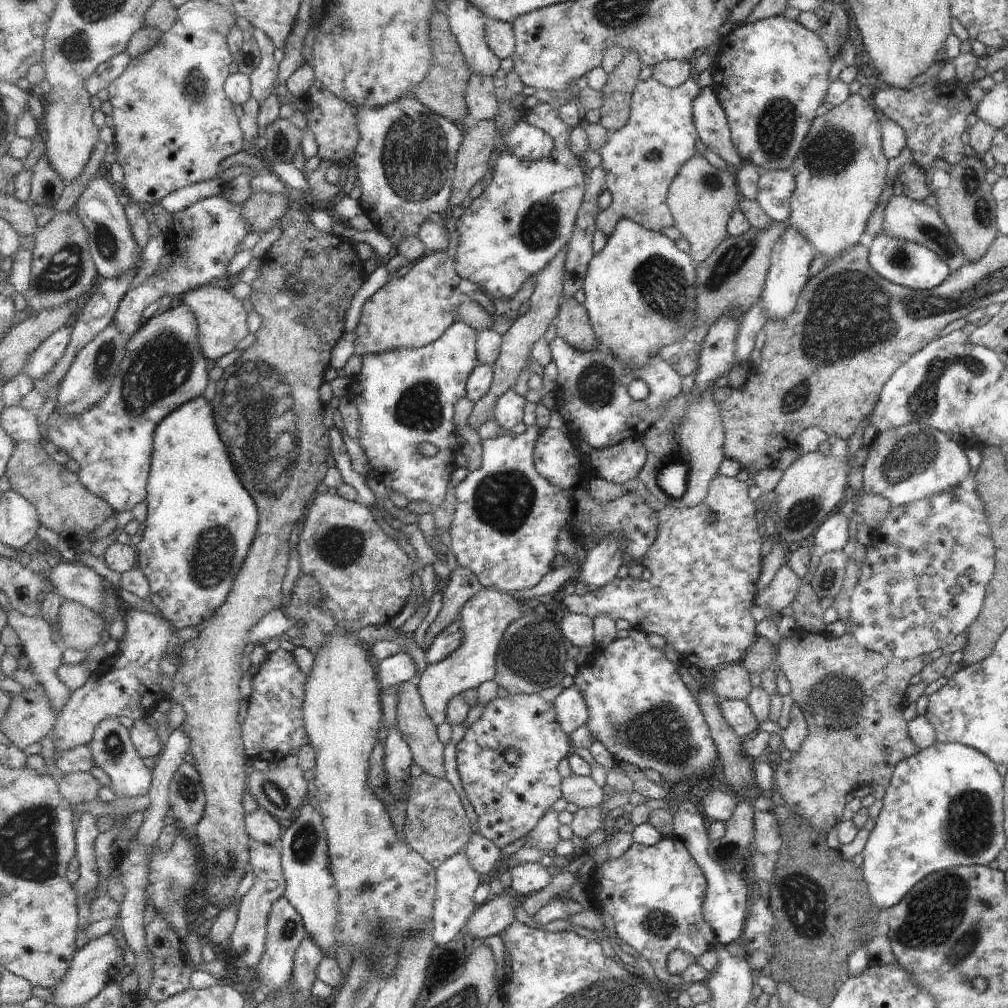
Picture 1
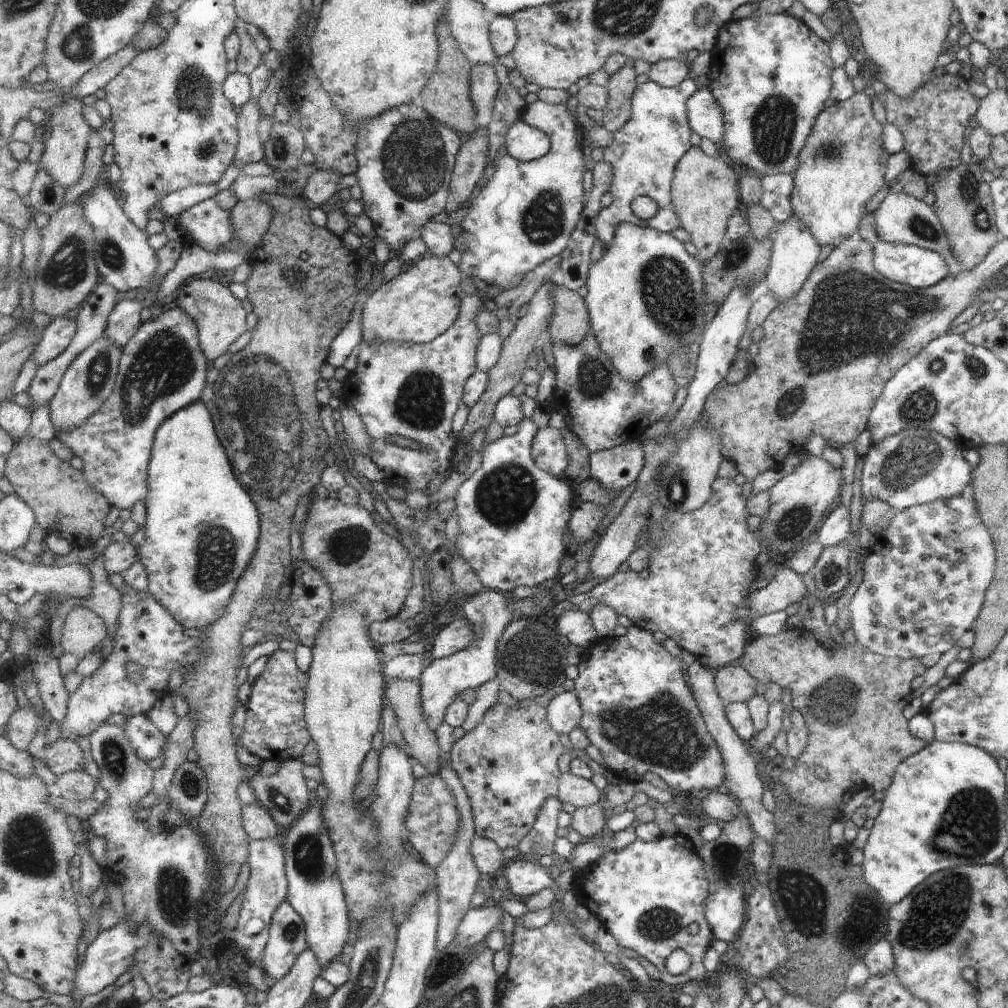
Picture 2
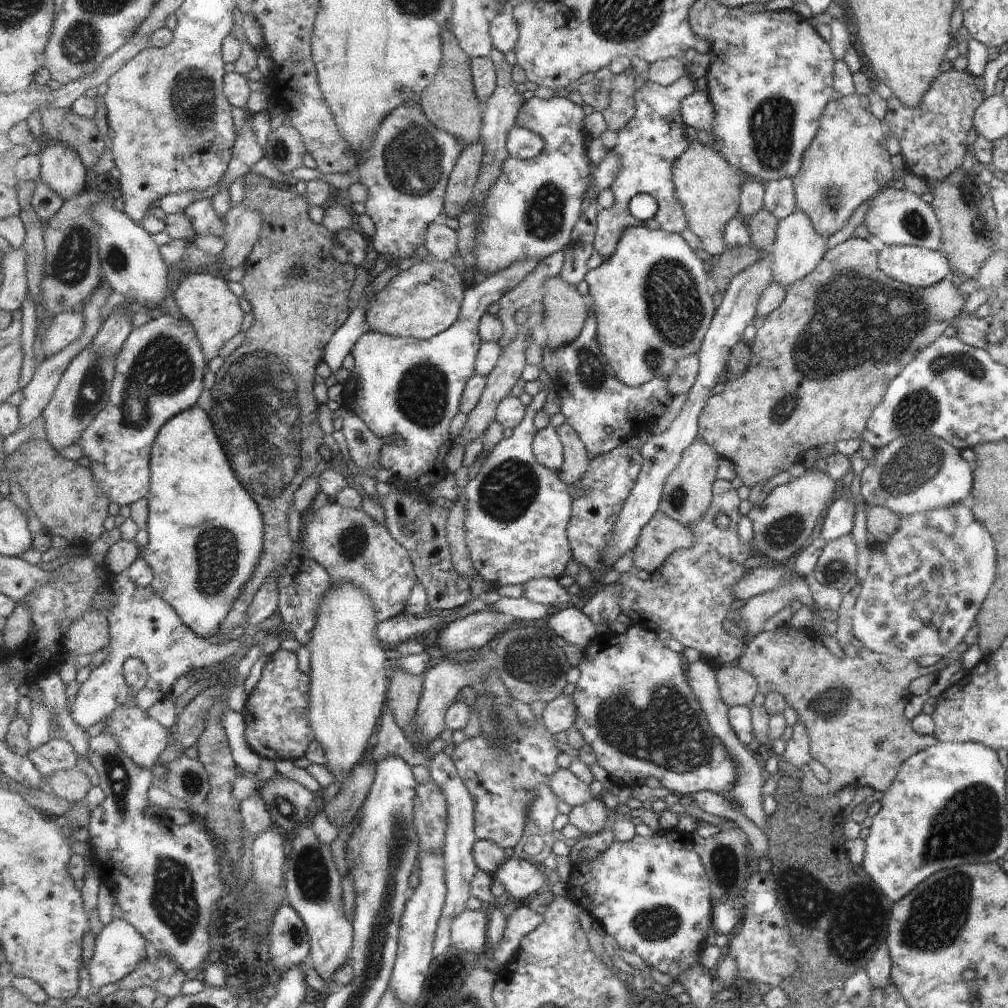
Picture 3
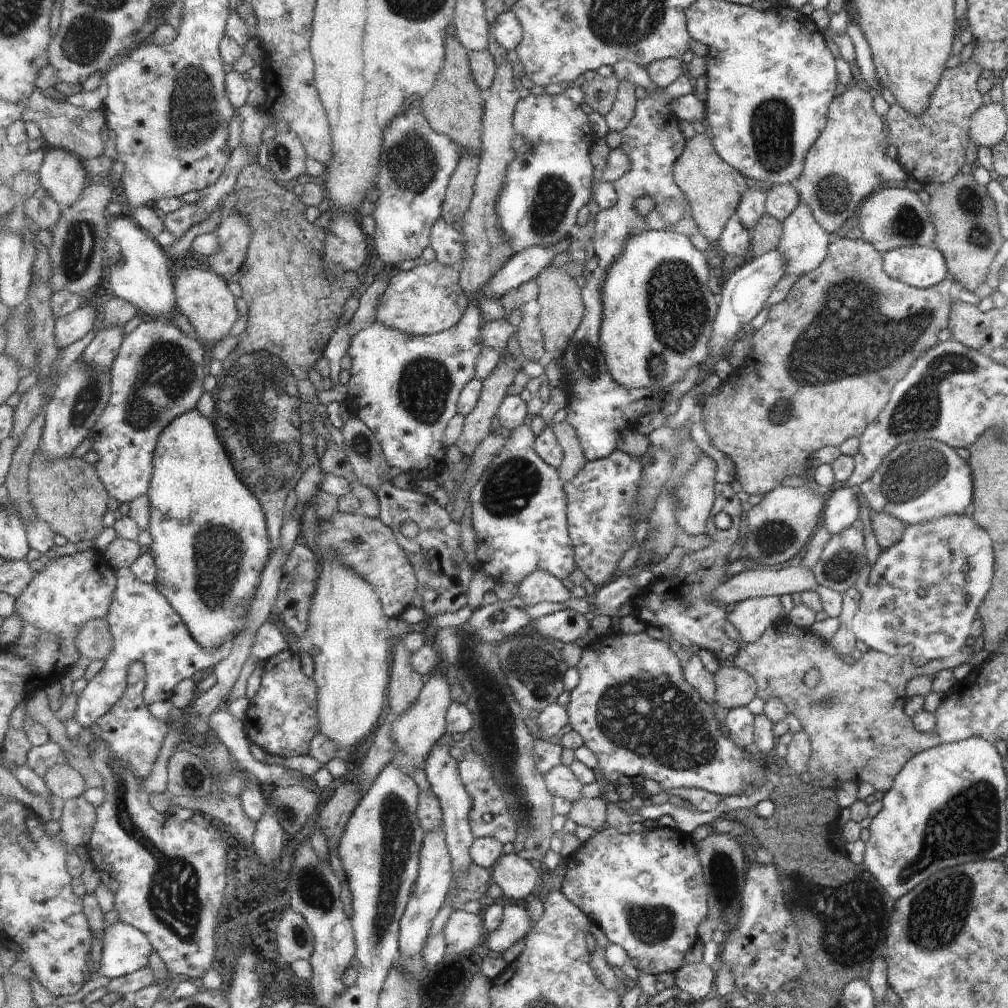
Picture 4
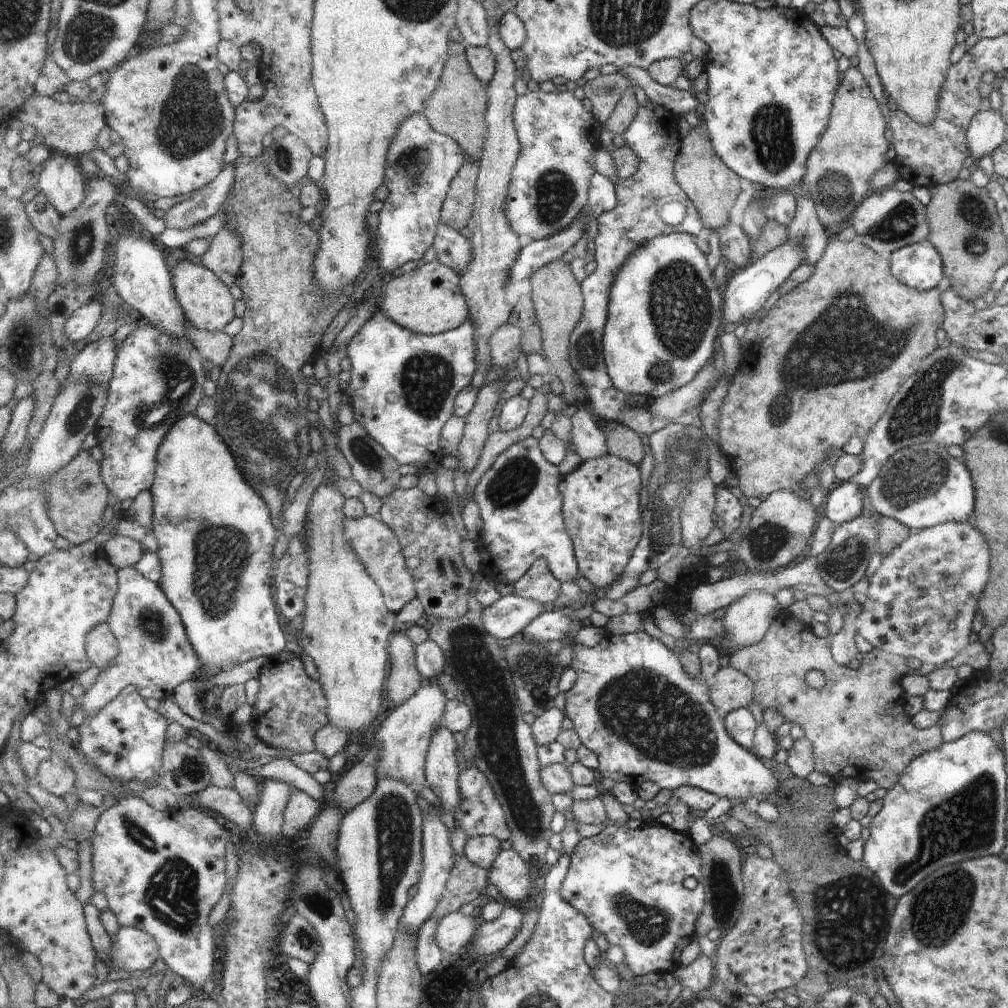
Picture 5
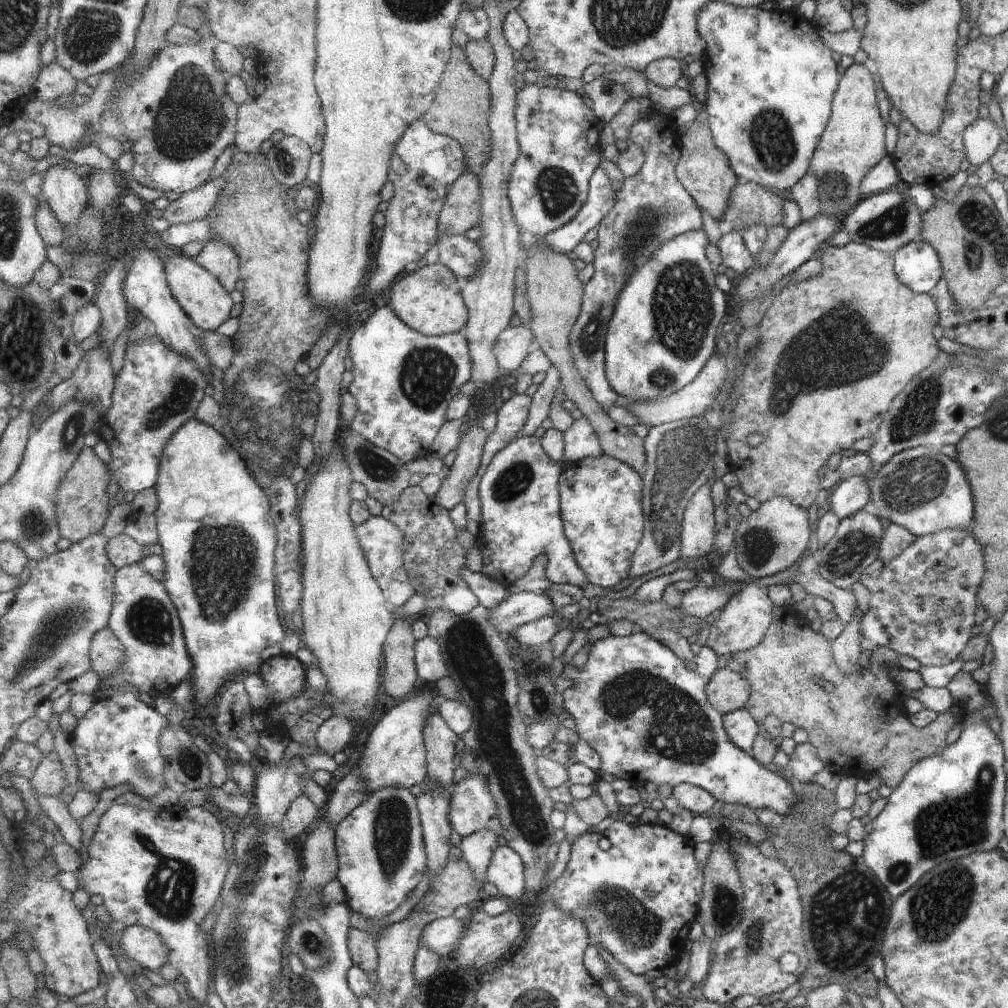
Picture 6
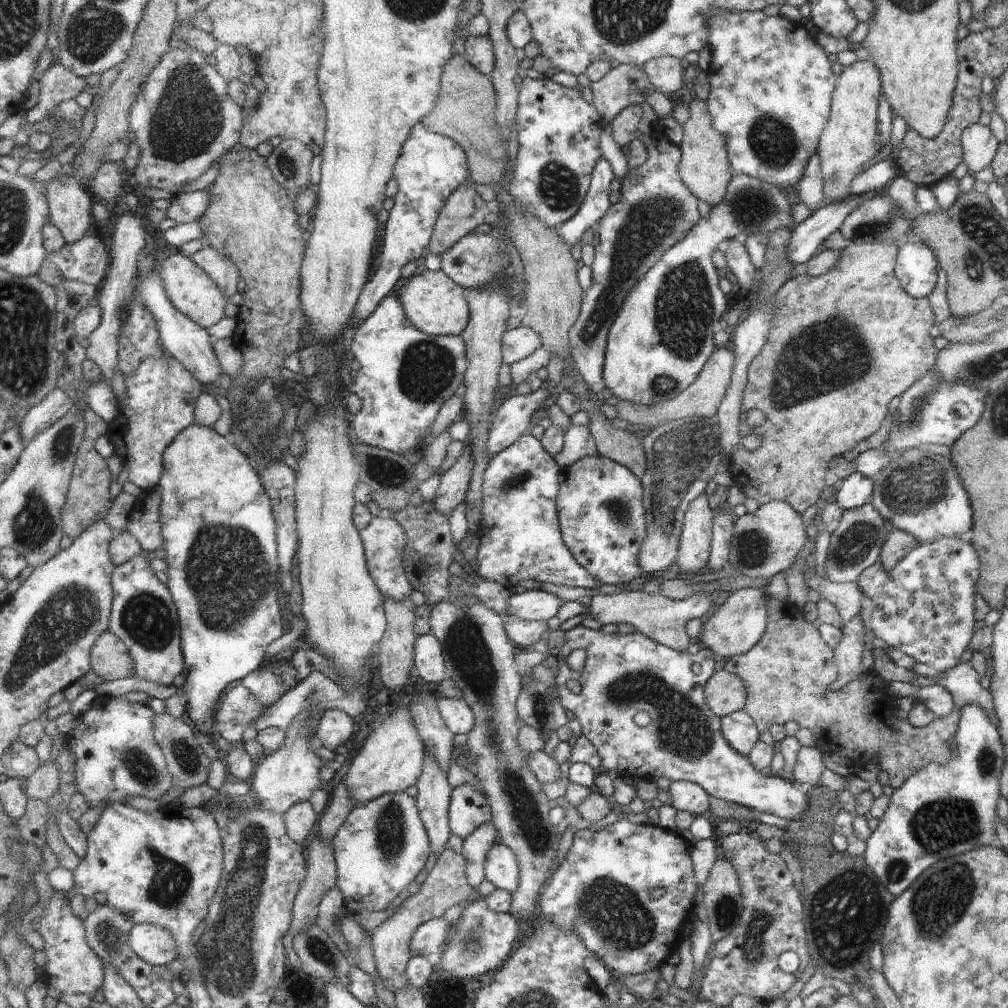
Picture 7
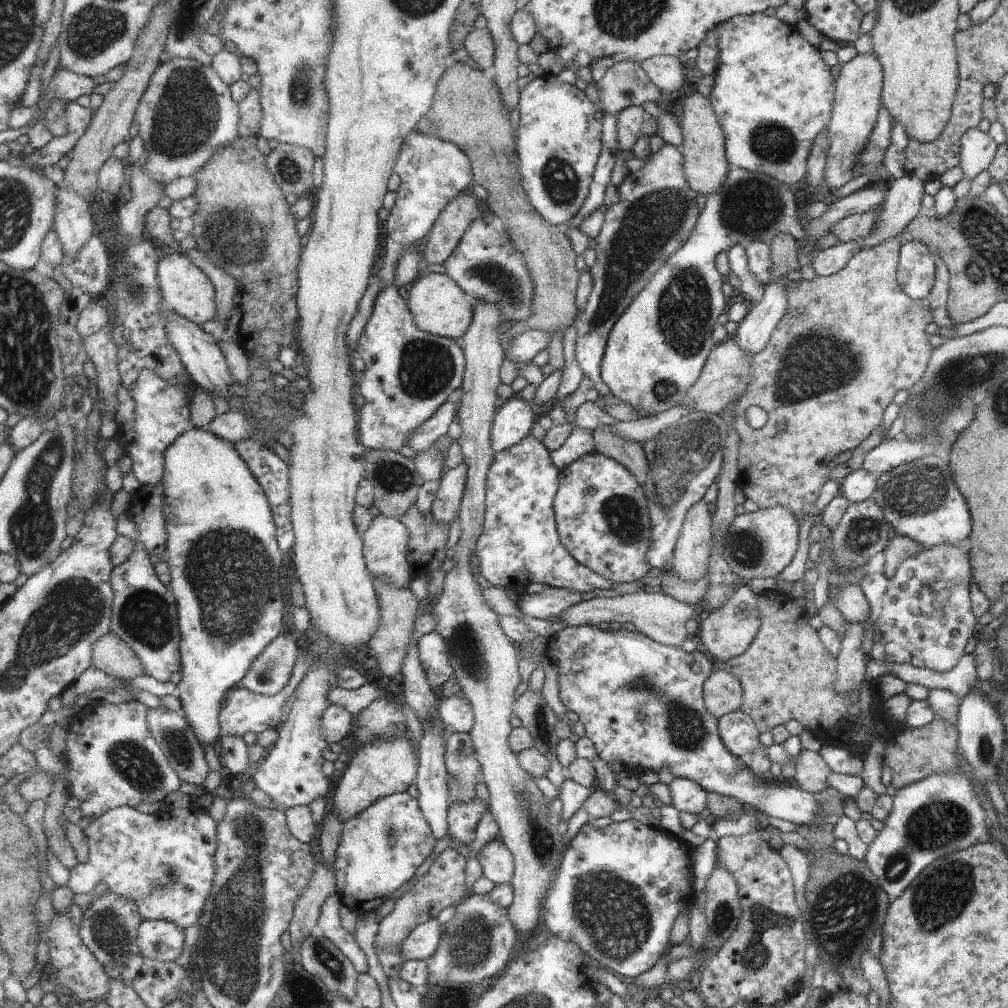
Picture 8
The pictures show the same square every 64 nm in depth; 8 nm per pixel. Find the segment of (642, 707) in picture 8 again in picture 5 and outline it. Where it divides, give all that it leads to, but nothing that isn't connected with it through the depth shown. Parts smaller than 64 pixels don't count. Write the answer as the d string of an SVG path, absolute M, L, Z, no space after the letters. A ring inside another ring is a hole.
M641 629L636 633L628 633L626 635L606 635L592 648L586 648L580 643L575 643L573 645L574 657L570 668L575 671L576 680L572 688L565 692L566 716L572 721L573 728L575 728L577 734L579 734L582 744L598 757L599 767L597 768L597 772L600 777L609 778L609 776L611 776L611 778L613 778L613 776L615 776L615 778L619 780L619 776L623 774L623 776L632 778L635 784L639 780L649 780L658 784L663 790L674 791L675 789L681 788L681 786L695 786L713 793L718 798L727 798L727 800L732 803L744 803L745 800L753 798L756 799L757 802L761 802L762 799L762 801L769 802L773 805L773 800L777 798L777 790L779 790L774 767L762 762L753 753L739 746L738 743L730 737L729 732L722 724L722 718L719 716L717 708L710 702L708 685L712 676L724 665L723 656L706 643L696 645L695 650L699 661L699 676L697 676L697 678L691 678L691 676L685 672L684 666L681 664L674 650L667 648L661 640L653 638L653 636L650 636Z

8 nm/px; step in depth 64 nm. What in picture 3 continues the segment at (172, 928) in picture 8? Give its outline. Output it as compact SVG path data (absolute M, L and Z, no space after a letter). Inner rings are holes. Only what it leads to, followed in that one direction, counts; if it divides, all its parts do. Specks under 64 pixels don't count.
M123 918L115 919L104 926L98 934L91 962L86 969L92 991L99 990L99 988L103 988L107 984L117 983L122 978L135 972L141 966L141 962L147 960L145 941L147 940L141 932Z

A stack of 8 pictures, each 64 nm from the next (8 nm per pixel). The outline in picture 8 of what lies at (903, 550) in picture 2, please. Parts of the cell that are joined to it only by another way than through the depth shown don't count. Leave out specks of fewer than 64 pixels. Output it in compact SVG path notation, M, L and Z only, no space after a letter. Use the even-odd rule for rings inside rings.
M939 544L931 548L922 548L915 556L907 558L888 579L887 589L881 598L881 608L877 618L873 620L873 628L879 628L877 633L882 642L893 642L910 656L915 656L924 666L932 671L942 673L951 670L964 655L963 648L969 638L976 635L975 617L971 610L969 584L972 582L970 555L961 552L958 546Z

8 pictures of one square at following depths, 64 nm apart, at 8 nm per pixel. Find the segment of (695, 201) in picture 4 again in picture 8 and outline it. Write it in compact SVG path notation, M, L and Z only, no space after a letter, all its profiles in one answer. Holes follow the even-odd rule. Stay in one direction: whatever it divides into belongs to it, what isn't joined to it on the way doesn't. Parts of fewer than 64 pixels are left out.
M697 91L687 96L683 102L679 126L683 135L683 144L680 150L685 158L687 180L697 194L703 194L707 197L719 190L719 186L727 177L727 172L731 170L730 162L727 162L725 153L725 133L715 118L710 100L701 96Z

